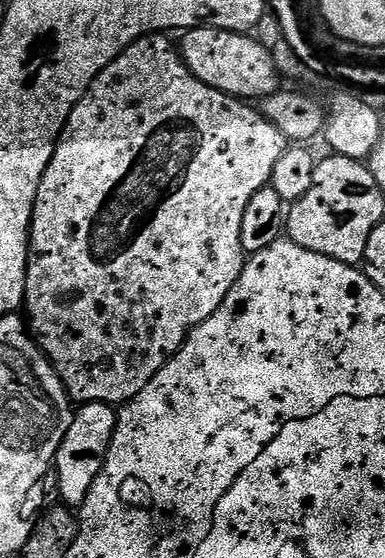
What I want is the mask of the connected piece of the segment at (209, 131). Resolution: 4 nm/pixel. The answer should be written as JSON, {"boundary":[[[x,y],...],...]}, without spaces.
{"boundary":[[[163,32],[147,34],[144,38],[139,38],[129,48],[125,48],[120,52],[117,60],[113,60],[96,76],[91,87],[84,92],[83,99],[73,108],[73,112],[61,132],[59,143],[55,145],[53,160],[49,160],[49,164],[41,176],[41,184],[37,188],[35,207],[31,213],[31,236],[29,239],[29,253],[27,255],[25,296],[23,297],[25,311],[27,310],[25,322],[29,327],[31,337],[35,339],[36,346],[51,361],[51,366],[59,373],[60,382],[67,389],[68,398],[75,404],[82,404],[84,402],[126,404],[130,402],[132,398],[137,396],[137,392],[141,392],[141,388],[145,388],[145,384],[149,384],[149,380],[153,380],[153,376],[167,363],[167,359],[173,357],[183,347],[185,340],[190,336],[192,330],[201,325],[205,320],[209,320],[209,316],[213,316],[213,312],[217,312],[217,308],[221,308],[225,296],[229,296],[233,284],[237,284],[237,280],[243,271],[245,255],[241,248],[241,216],[245,216],[245,208],[249,205],[249,200],[253,200],[253,195],[256,192],[261,192],[261,188],[268,186],[273,176],[273,168],[277,165],[277,160],[281,160],[284,150],[288,149],[289,146],[287,139],[281,136],[281,132],[277,132],[277,128],[273,128],[273,124],[269,124],[269,120],[265,120],[265,116],[260,114],[254,105],[244,104],[238,98],[230,98],[228,94],[222,94],[220,90],[209,88],[209,84],[197,80],[197,76],[193,76],[193,72],[183,63],[182,53],[176,47],[174,50],[171,47],[170,40],[167,38],[170,37]]]}

